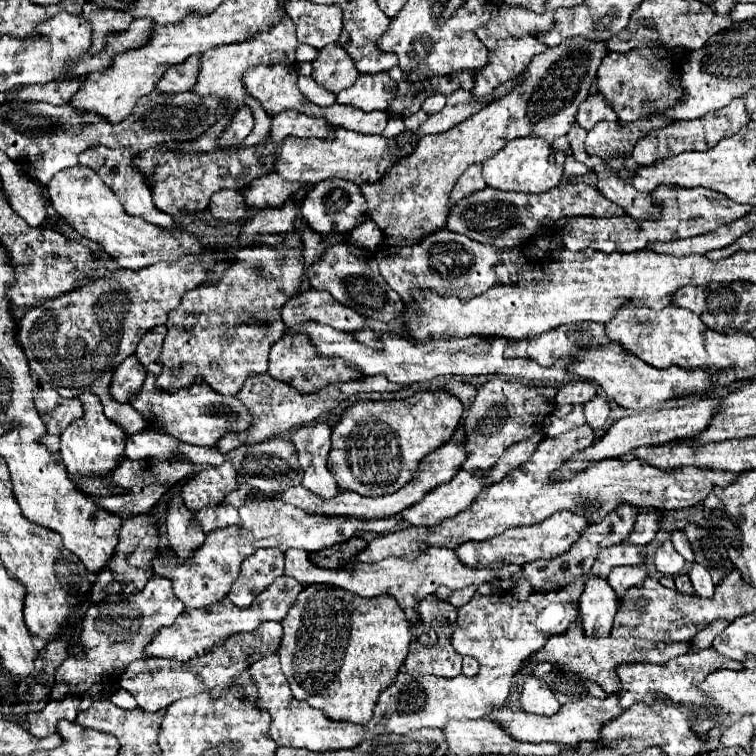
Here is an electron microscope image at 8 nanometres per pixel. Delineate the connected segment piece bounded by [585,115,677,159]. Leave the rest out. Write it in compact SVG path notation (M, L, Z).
M651 115L649 119L623 123L623 121L601 121L589 133L585 141L585 149L589 155L597 155L603 159L617 159L633 151L635 143L643 139L649 131L667 127L677 119Z

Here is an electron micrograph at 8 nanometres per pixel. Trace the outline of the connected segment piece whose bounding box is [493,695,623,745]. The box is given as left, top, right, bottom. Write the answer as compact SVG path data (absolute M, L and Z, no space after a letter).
M607 695L605 699L585 697L575 703L565 703L555 715L549 715L549 717L533 715L533 713L525 713L525 711L497 709L497 711L493 711L493 719L499 721L501 725L505 725L505 729L521 741L529 741L529 743L549 741L549 743L577 745L579 741L595 741L595 737L599 737L599 727L603 727L607 721L619 717L619 713L623 713L623 707L619 705L619 697Z

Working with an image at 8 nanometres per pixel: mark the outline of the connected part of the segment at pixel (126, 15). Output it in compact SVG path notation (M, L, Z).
M87 1L83 5L83 15L93 27L93 45L89 49L91 53L103 51L107 33L125 31L127 25L131 25L131 21L133 21L129 11L111 9L111 7L99 7L99 5L93 5L91 1Z

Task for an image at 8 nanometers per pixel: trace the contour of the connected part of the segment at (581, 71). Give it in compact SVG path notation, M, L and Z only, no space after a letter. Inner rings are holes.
M571 37L565 39L563 45L535 55L525 69L527 79L507 97L493 101L447 133L423 137L415 153L397 163L389 177L383 177L383 181L375 185L361 185L361 191L369 203L371 219L387 237L393 239L421 239L441 231L449 215L449 193L469 165L483 163L487 157L493 157L511 139L539 137L553 143L557 137L563 137L567 129L571 129L577 107L587 99L605 53L605 43L593 43L585 37Z

